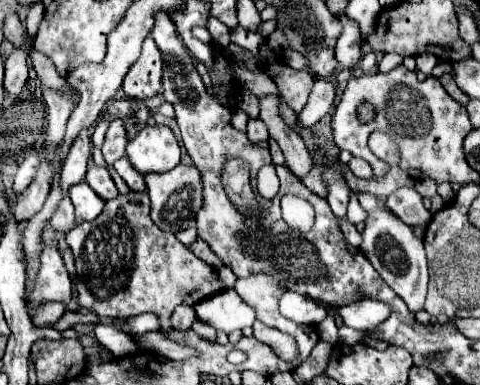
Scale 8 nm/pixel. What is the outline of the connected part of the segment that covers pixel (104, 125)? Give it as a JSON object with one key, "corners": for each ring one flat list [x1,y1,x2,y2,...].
{"corners":[[102,119,94,128,94,132,91,136,94,147,101,147,104,142,104,137,108,129,109,124,106,119]]}

